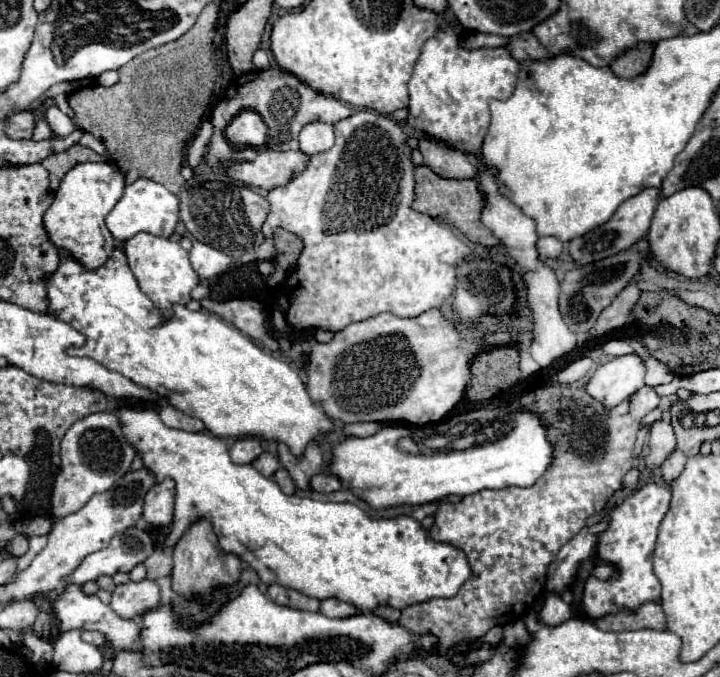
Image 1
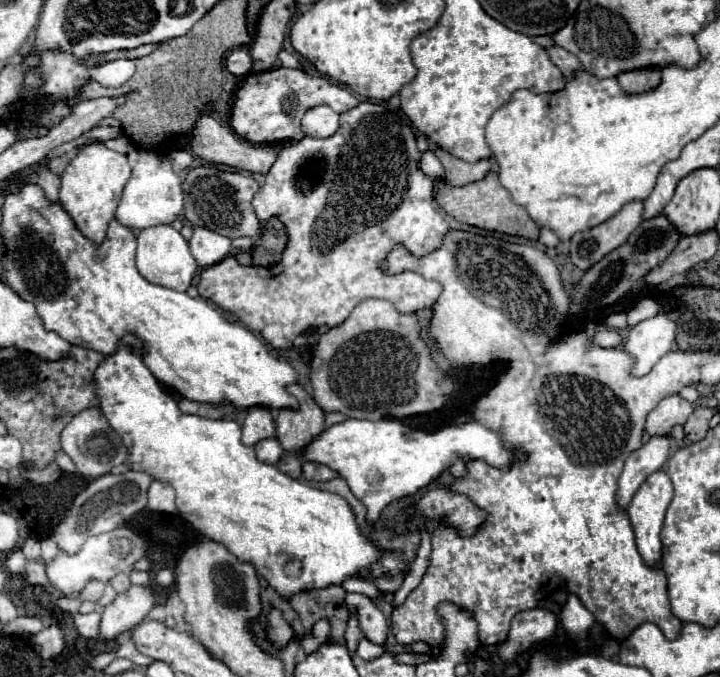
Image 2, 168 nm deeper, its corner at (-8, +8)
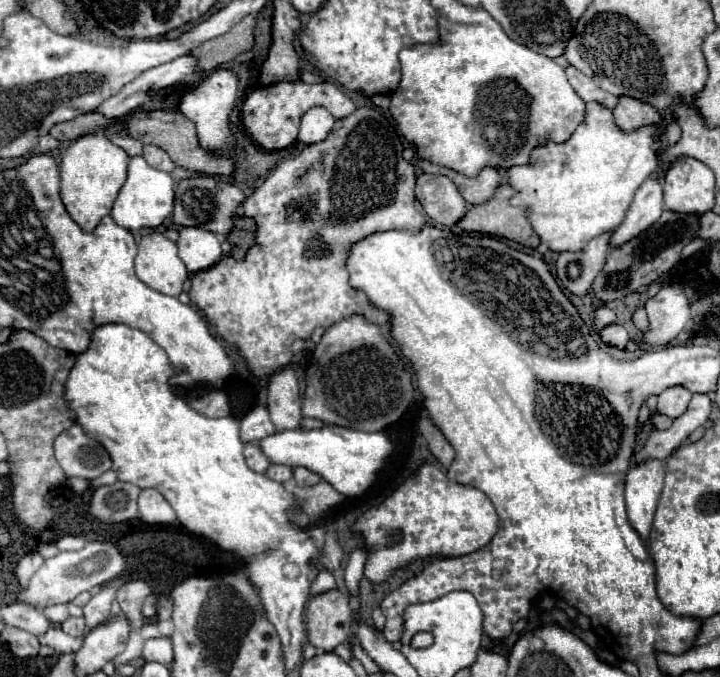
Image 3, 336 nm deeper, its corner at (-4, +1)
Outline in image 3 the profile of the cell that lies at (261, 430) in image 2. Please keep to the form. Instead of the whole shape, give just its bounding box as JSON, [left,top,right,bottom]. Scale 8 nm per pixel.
[241,406,277,442]

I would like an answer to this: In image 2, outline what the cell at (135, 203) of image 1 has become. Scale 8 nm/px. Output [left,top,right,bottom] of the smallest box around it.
[115,149,183,229]

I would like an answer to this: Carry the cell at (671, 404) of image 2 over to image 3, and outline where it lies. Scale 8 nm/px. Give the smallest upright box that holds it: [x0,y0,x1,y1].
[657,386,691,420]

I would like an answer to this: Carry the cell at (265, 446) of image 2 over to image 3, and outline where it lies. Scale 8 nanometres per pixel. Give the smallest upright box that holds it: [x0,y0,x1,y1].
[245,442,271,472]

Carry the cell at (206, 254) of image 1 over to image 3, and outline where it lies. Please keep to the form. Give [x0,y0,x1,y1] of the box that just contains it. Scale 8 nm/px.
[177,228,223,274]

